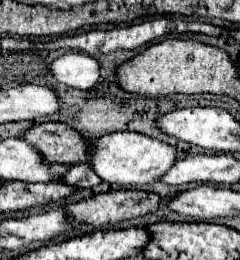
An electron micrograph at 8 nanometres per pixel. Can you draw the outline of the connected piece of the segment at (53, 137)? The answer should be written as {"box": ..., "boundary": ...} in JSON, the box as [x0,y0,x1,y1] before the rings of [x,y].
{"box":[23,123,89,163],"boundary":[[[65,123],[33,125],[23,133],[23,139],[43,155],[45,163],[87,163],[89,139]]]}

